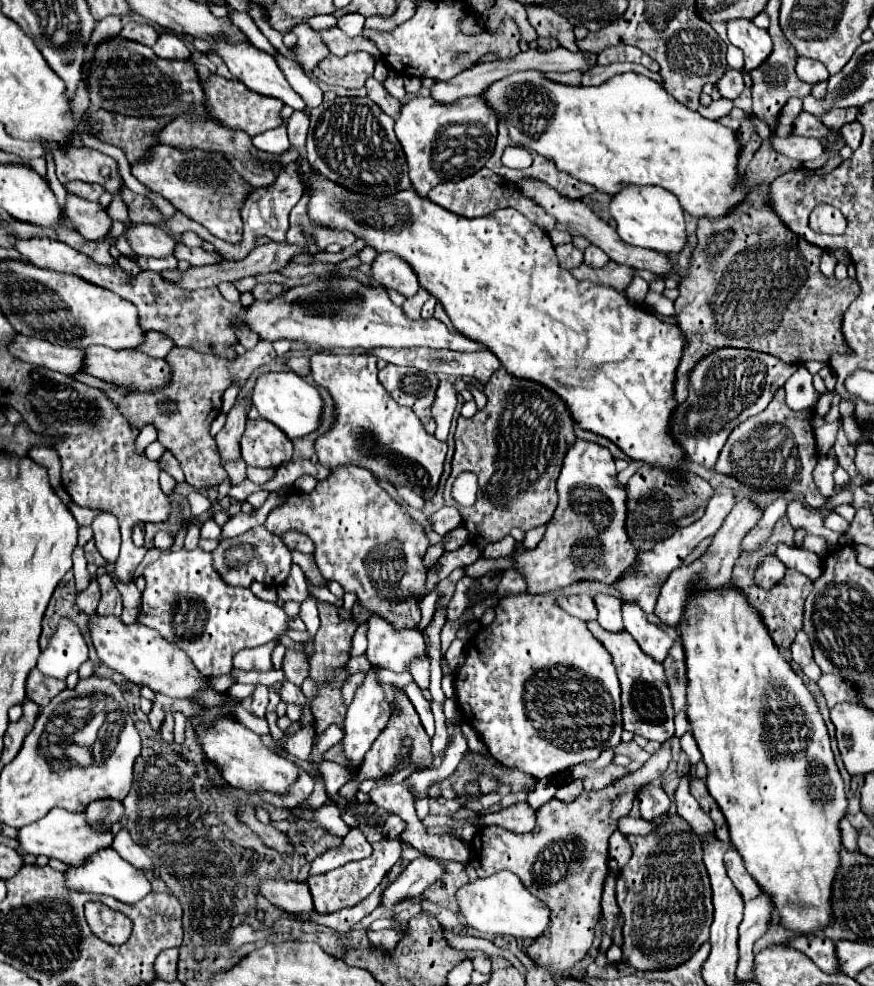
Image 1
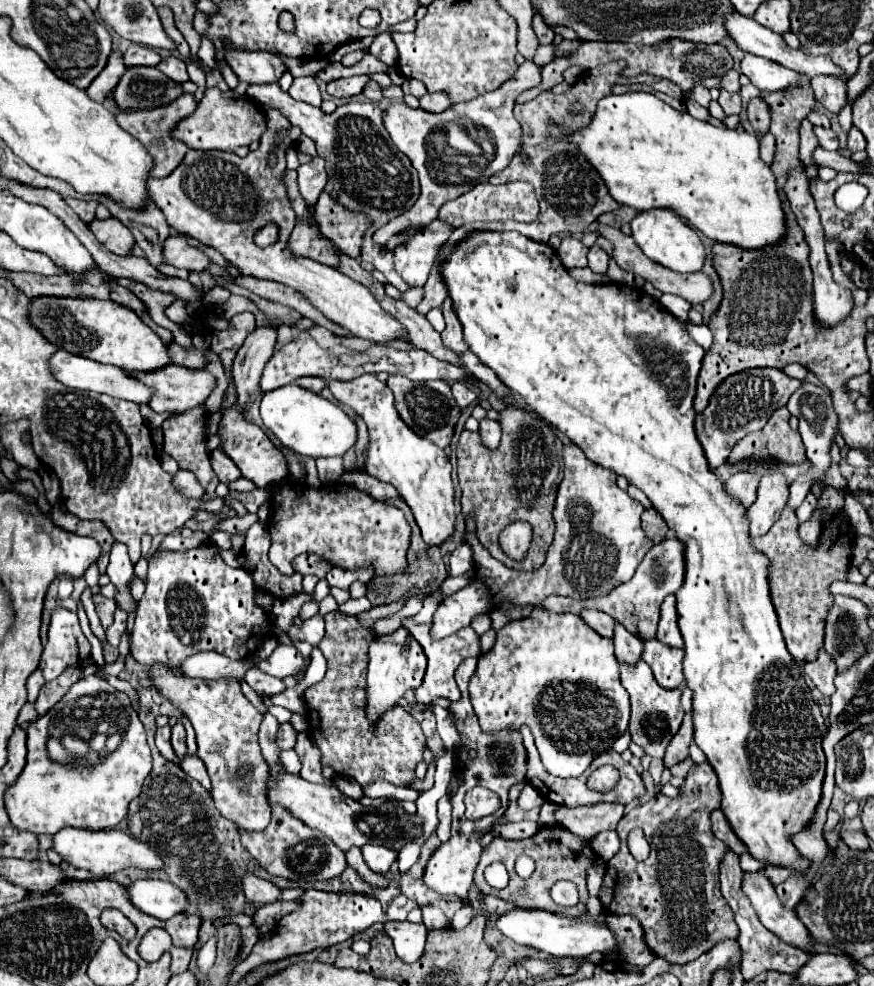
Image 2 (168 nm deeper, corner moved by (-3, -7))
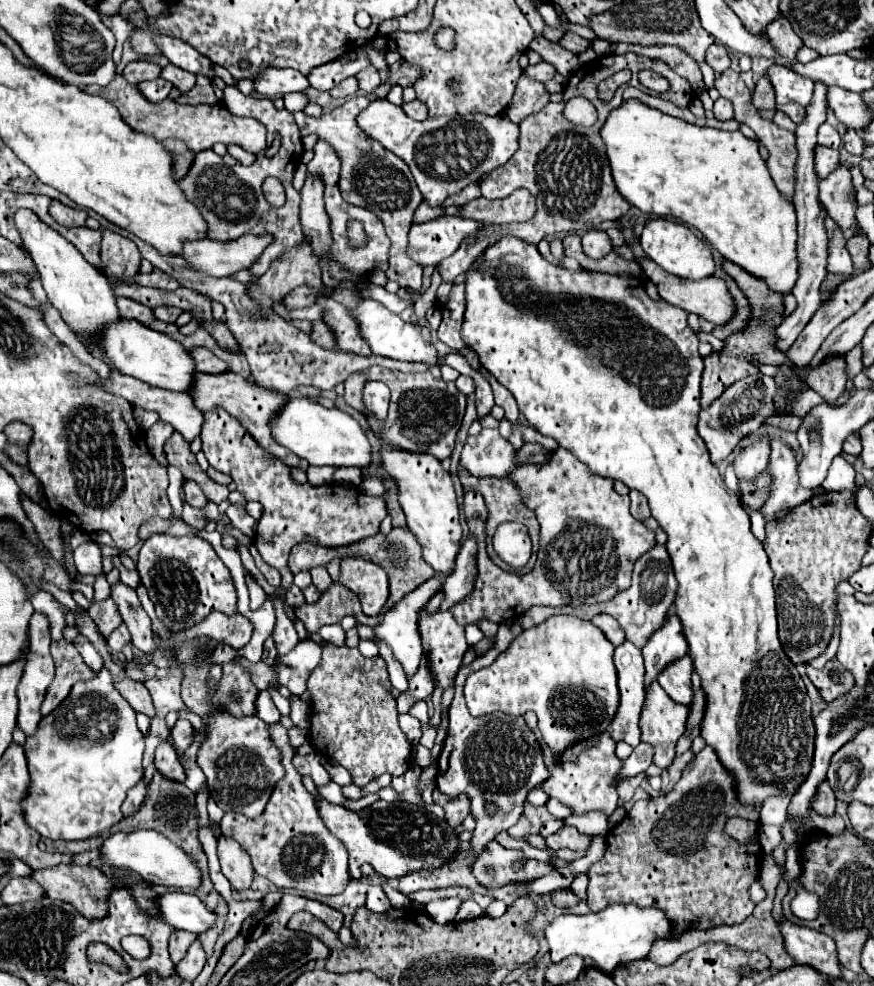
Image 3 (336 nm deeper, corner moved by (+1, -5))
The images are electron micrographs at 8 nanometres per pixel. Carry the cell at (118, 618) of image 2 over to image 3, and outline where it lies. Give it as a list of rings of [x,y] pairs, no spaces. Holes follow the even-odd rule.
[[[120,625],[110,637],[108,637],[108,645],[114,649],[114,651],[122,651],[122,647],[130,643],[130,633],[126,629],[126,625]]]

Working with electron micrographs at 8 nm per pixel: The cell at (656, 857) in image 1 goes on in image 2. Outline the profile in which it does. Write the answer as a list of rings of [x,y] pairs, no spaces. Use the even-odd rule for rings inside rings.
[[[702,763],[690,767],[690,773],[684,785],[680,787],[678,799],[656,795],[648,803],[634,807],[630,813],[626,813],[616,827],[622,845],[606,867],[604,887],[600,891],[600,903],[606,907],[608,913],[634,915],[642,923],[642,931],[646,931],[646,945],[650,947],[650,951],[654,951],[654,957],[662,957],[668,963],[680,963],[680,965],[690,963],[708,949],[712,949],[718,941],[738,937],[738,925],[734,923],[734,913],[720,893],[718,863],[722,861],[728,847],[714,837],[710,827],[710,811],[716,807],[720,807],[718,779],[714,769],[708,763]],[[634,827],[640,827],[646,835],[646,841],[650,843],[650,857],[644,863],[638,863],[630,855],[626,845],[626,837]]]

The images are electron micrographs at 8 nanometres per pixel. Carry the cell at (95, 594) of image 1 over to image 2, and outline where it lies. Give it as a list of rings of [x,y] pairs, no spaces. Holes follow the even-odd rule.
[[[96,593],[96,595],[94,595],[94,605],[96,605],[96,613],[98,613],[98,617],[100,617],[102,627],[104,627],[104,629],[110,627],[112,619],[114,619],[114,609],[116,609],[114,599],[106,599],[104,595]]]

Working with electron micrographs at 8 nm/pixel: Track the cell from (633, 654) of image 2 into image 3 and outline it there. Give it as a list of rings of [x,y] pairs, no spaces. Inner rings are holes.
[[[626,641],[620,647],[616,647],[614,663],[618,669],[620,703],[608,733],[614,741],[626,741],[628,745],[636,747],[640,743],[638,717],[642,713],[642,701],[646,699],[642,653],[638,647]]]

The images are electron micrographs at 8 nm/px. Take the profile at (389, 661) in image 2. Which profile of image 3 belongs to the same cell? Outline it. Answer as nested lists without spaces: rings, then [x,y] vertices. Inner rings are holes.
[[[436,573],[430,581],[422,583],[420,587],[416,587],[414,591],[410,591],[400,603],[396,603],[394,609],[390,609],[386,615],[384,615],[384,621],[374,629],[376,635],[388,643],[396,655],[396,659],[402,663],[406,675],[414,675],[414,669],[418,669],[418,663],[420,663],[420,655],[422,655],[422,643],[420,643],[420,629],[418,629],[418,619],[420,619],[420,611],[426,607],[426,603],[430,601],[430,597],[434,597],[438,591],[442,589],[442,581],[440,581],[440,575]]]

